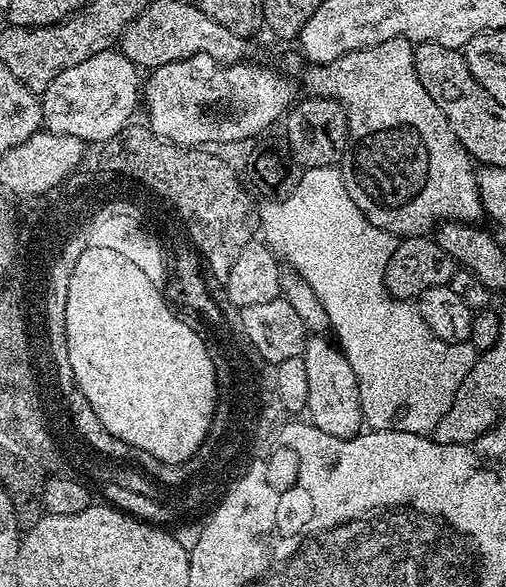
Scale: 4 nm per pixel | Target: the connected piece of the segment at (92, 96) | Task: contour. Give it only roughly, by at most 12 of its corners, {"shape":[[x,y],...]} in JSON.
{"shape":[[115,48],[42,94],[49,133],[101,143],[127,129],[142,73]]}

